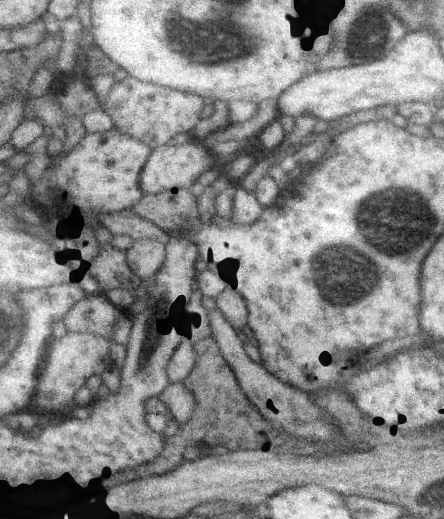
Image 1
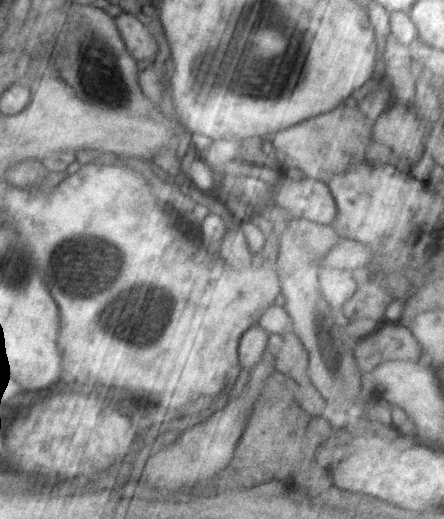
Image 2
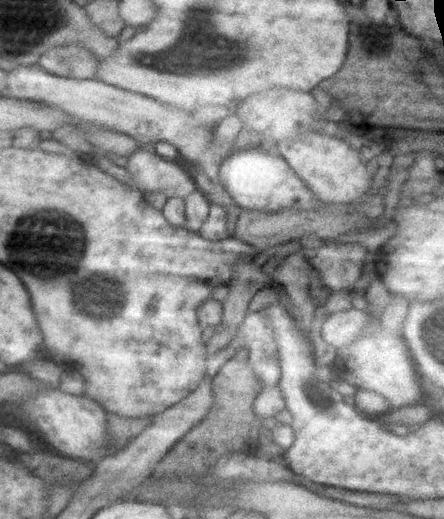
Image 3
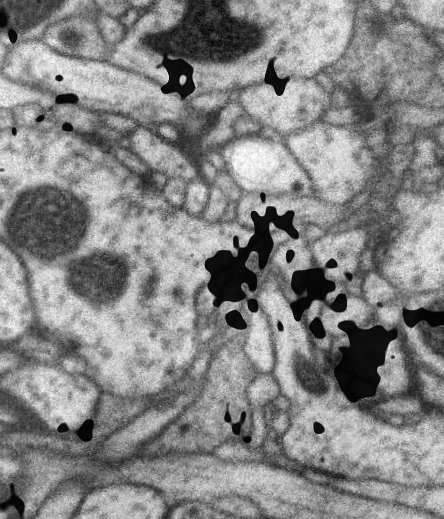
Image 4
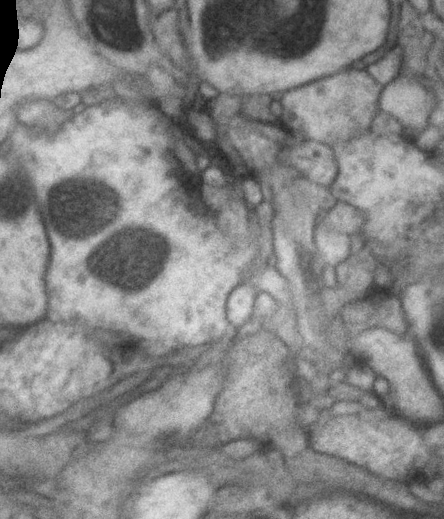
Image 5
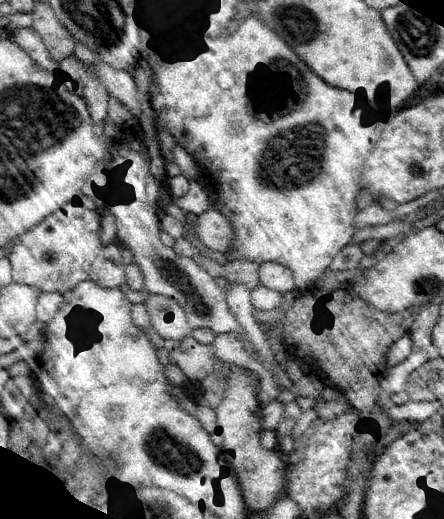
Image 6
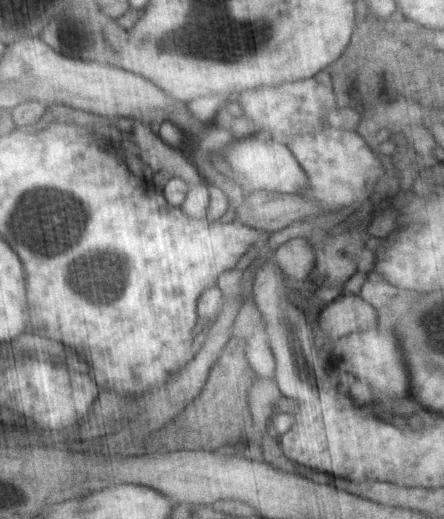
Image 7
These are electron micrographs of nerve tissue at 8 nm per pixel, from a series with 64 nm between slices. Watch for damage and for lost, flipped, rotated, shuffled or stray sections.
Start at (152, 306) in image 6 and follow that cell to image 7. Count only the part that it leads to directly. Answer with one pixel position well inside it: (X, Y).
(297, 259)

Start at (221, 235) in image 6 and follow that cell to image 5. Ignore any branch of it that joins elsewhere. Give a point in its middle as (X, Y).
(233, 219)

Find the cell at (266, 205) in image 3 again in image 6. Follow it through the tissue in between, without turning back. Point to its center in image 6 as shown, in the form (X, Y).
(108, 271)

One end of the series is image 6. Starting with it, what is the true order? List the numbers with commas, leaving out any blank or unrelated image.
6, 5, 2, 1, 7, 4, 3

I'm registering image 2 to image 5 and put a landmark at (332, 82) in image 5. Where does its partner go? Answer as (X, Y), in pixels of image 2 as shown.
(323, 119)

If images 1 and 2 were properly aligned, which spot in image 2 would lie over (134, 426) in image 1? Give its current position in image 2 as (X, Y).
(357, 456)

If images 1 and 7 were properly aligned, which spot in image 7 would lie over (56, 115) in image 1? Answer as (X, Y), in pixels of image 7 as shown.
(387, 115)

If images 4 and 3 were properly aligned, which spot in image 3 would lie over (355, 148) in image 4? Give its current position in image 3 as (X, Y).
(353, 161)

